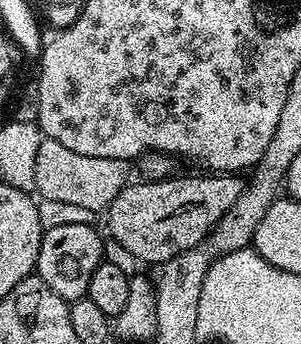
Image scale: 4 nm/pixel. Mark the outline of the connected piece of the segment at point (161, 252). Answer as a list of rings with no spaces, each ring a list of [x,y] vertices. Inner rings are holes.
[[[237,174],[177,175],[141,184],[129,182],[108,206],[108,235],[129,250],[142,265],[160,266],[166,260],[183,254],[183,250],[199,246],[209,237],[219,218],[235,206],[246,185],[246,181]]]

